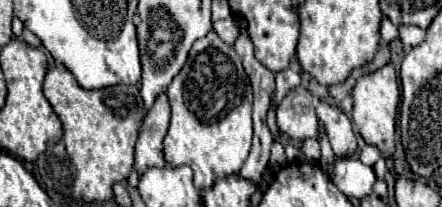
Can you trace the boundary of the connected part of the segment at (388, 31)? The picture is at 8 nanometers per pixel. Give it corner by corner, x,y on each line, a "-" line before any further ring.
385,17
383,23
381,23
381,41
383,43
391,43
397,37
399,37
399,29

